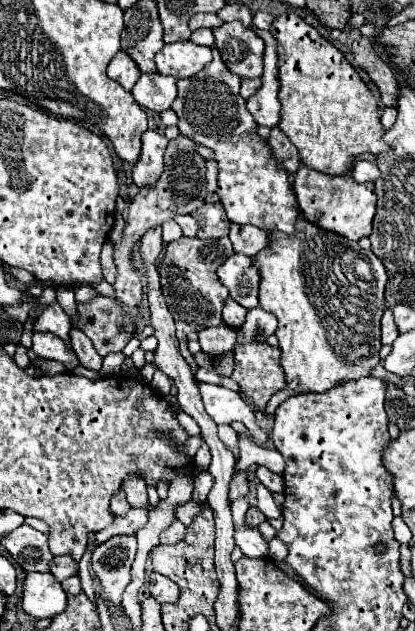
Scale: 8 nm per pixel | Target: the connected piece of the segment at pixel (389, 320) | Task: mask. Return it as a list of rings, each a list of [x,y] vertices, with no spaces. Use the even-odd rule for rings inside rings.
[[[385,309],[383,319],[381,319],[381,343],[383,345],[391,345],[397,339],[397,327],[393,323],[393,313],[391,309]]]

